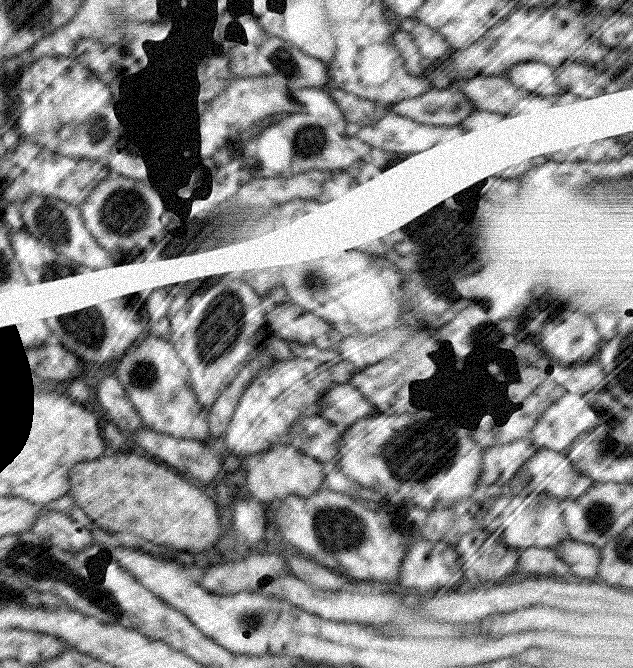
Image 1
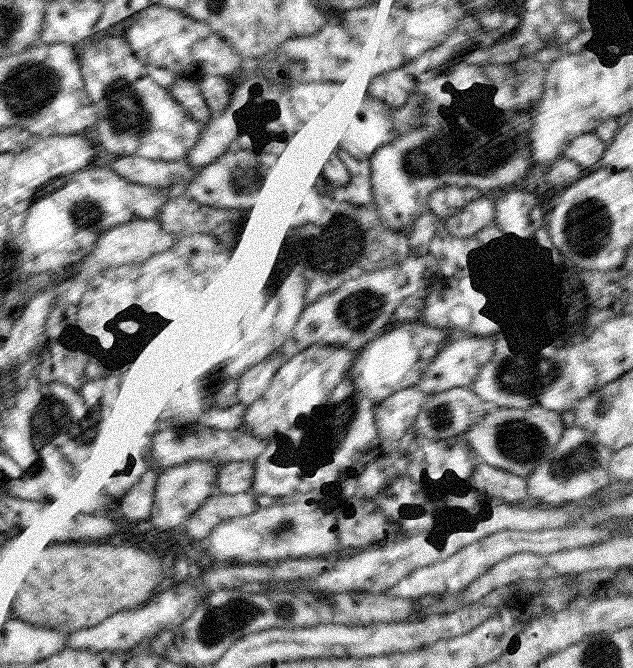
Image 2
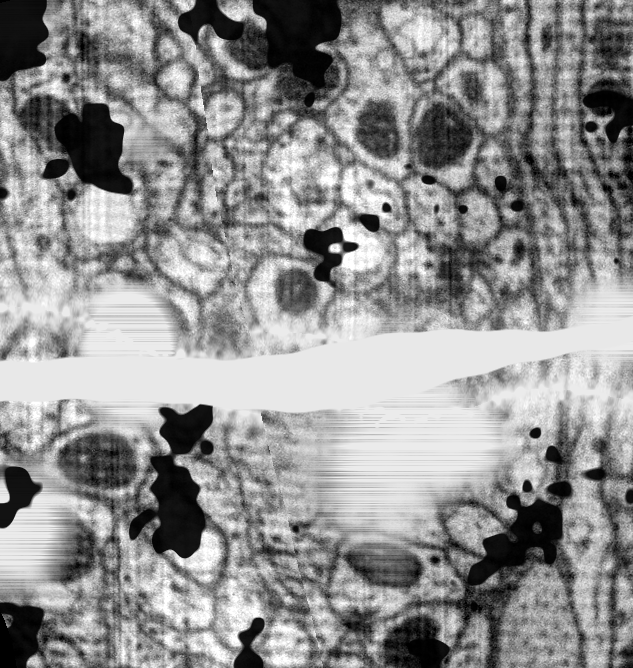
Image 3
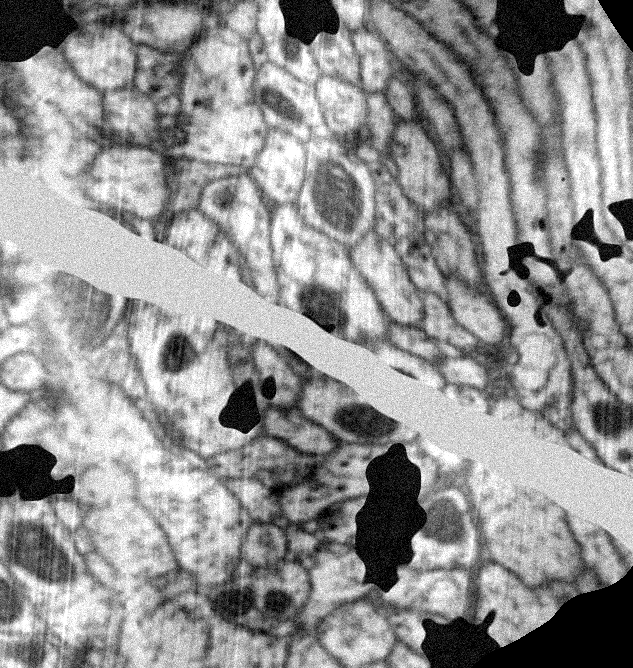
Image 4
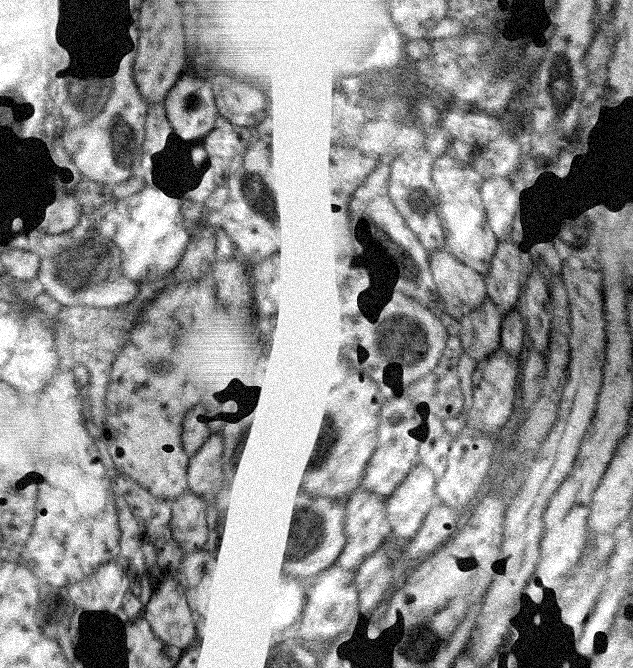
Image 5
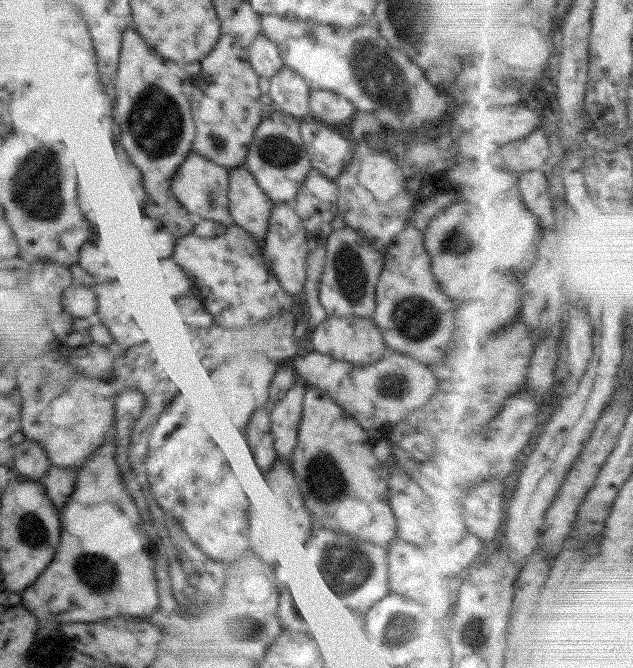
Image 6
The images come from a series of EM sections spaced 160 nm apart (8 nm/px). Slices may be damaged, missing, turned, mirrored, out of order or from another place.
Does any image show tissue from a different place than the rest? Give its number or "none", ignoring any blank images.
none

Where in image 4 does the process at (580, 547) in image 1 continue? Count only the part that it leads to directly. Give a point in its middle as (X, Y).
(375, 69)

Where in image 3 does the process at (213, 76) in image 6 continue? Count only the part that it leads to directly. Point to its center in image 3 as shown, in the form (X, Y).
(176, 78)

